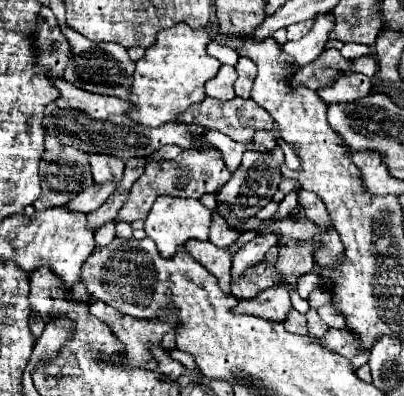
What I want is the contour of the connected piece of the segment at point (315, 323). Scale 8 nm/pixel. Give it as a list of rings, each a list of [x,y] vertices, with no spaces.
[[[310,309],[310,311],[306,313],[306,317],[308,317],[308,331],[310,331],[312,335],[316,335],[316,337],[322,337],[328,327],[326,327],[326,325],[322,323],[322,319],[318,317],[318,311],[316,311],[316,309]]]

